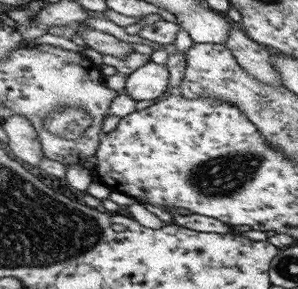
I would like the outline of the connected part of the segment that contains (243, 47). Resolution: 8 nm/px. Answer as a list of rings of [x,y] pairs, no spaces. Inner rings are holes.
[[[227,18],[227,21],[229,21],[229,34],[227,34],[224,45],[233,55],[235,62],[247,74],[257,78],[261,84],[282,86],[279,73],[275,71],[275,67],[271,63],[269,49],[251,40],[231,19]]]

